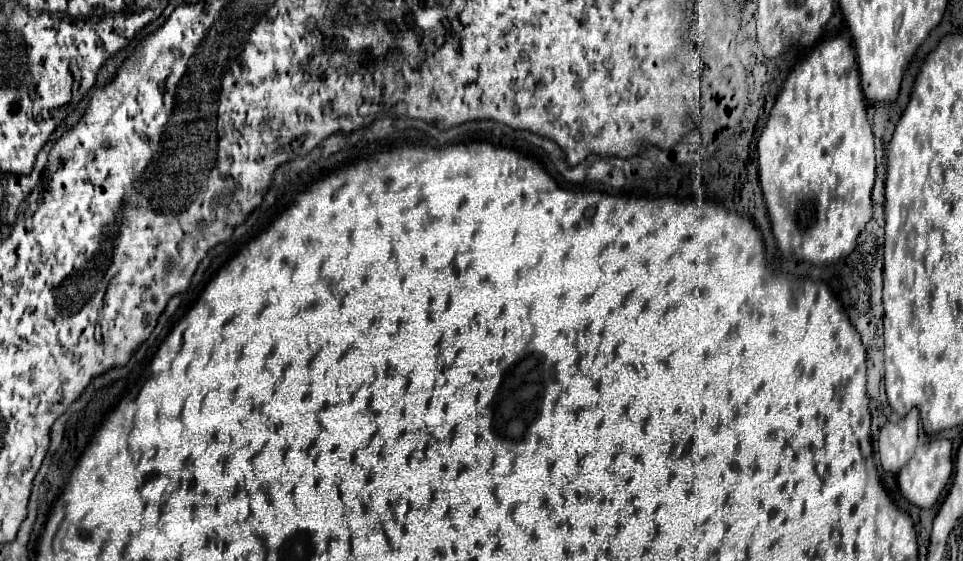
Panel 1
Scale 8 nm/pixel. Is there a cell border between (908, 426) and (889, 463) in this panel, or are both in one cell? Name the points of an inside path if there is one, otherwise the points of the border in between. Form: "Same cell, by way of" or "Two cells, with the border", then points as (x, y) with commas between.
Same cell, by way of (903, 448), (899, 463)

